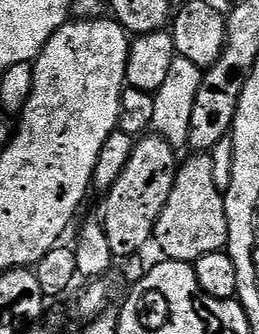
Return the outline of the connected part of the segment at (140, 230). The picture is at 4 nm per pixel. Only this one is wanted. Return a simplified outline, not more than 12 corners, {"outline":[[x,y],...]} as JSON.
{"outline":[[140,137],[106,191],[113,258],[153,240],[178,160],[164,137]]}

